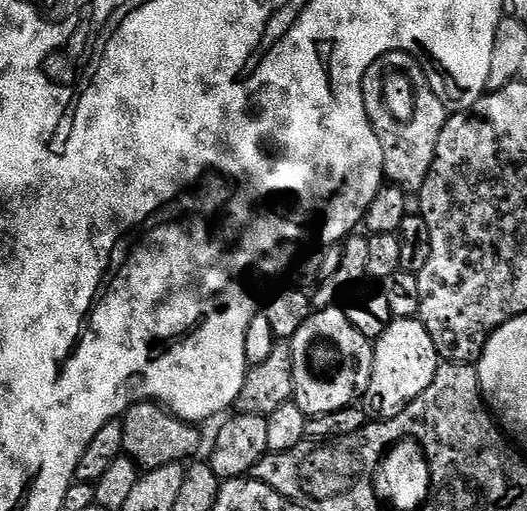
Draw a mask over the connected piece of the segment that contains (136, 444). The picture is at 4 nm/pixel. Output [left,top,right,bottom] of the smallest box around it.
[123,401,199,470]

